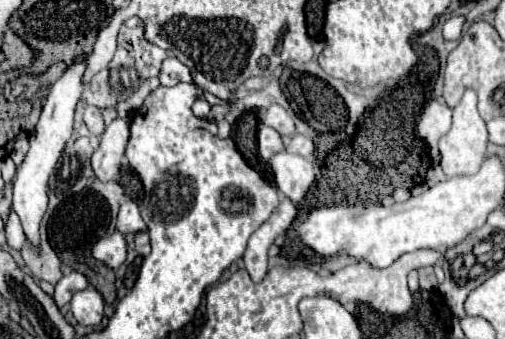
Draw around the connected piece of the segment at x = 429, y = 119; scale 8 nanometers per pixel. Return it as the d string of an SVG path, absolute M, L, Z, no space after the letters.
M430 101L418 121L418 135L424 141L424 151L436 161L438 159L438 141L444 137L452 123L452 109L448 105L440 105L438 101Z

